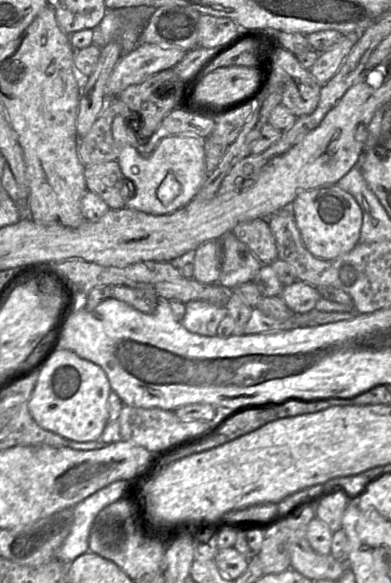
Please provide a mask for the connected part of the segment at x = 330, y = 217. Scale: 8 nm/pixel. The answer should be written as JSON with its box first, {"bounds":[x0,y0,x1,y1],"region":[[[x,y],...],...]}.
{"bounds":[291,184,363,260],"region":[[[337,184],[301,192],[291,204],[292,214],[306,249],[322,260],[349,253],[359,243],[363,215],[356,199]]]}

